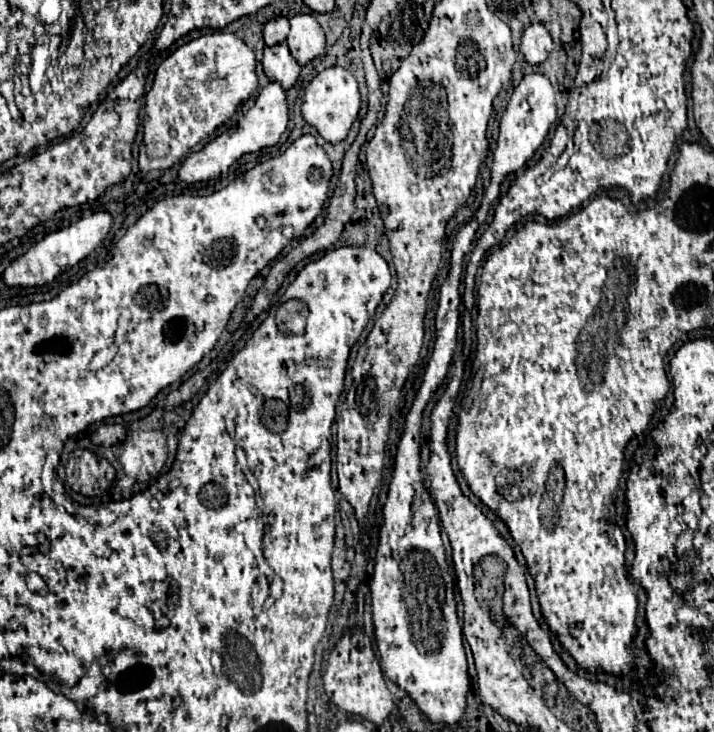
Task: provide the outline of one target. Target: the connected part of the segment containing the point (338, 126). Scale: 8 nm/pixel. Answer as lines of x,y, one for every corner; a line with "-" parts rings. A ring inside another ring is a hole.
326,68
320,72
305,88
302,98
301,112
304,120
318,130
318,134
330,142
338,144
348,136
348,130
358,116
360,108
360,92
354,76
346,68

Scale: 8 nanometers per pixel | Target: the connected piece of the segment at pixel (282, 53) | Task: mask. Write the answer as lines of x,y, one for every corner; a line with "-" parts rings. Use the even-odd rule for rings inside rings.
286,42
264,48
262,64
264,64
264,74
270,80
278,82
284,90
292,88
300,76
300,64
292,58

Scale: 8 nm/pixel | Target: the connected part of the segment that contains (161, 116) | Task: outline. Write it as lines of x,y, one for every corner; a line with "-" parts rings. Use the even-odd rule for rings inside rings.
210,32
186,42
172,52
156,70
154,84
145,94
143,123
144,152
138,156
139,169
146,174
166,170
184,158
200,140
224,124
240,104
258,88
254,52
230,32

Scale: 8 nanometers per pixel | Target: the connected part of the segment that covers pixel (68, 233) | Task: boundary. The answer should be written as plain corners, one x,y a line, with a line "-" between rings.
100,210
100,212
94,212
90,216
80,218
78,222
70,224
68,228
50,232
40,242
36,242
34,246
30,246
26,250
26,254
22,254
20,258
16,258
4,270
4,282
8,286
42,286
42,284
52,282
60,272
64,272
66,268
70,268
74,264
78,264
90,252
94,252
102,244
102,240
108,236
110,226
112,226
112,216
108,212

